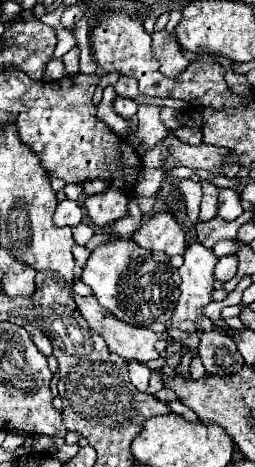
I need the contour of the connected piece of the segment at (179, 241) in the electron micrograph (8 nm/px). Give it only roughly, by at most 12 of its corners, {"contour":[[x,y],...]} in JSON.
{"contour":[[156,212],[132,236],[138,246],[182,256],[186,238],[170,212]]}

